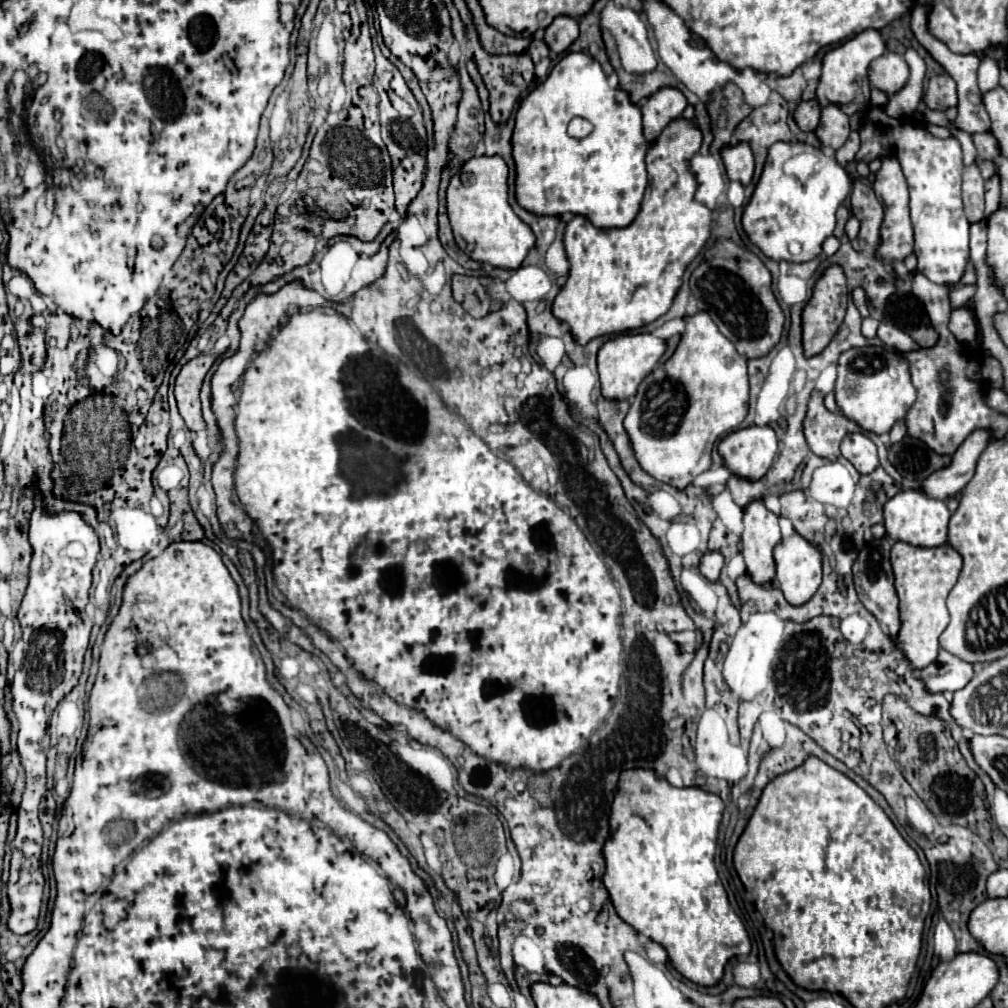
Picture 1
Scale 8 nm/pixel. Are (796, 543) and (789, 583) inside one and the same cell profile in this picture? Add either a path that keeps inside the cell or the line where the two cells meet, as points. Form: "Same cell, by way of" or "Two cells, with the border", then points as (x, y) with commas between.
Same cell, by way of (791, 575)

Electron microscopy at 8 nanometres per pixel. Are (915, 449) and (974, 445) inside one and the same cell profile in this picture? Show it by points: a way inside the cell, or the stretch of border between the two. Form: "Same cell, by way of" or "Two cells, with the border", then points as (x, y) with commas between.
Two cells, with the border (923, 483), (934, 471), (947, 467), (951, 463), (951, 456)

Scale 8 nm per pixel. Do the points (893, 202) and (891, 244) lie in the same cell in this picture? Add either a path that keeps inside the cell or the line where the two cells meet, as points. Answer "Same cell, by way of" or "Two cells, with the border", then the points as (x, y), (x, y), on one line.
Same cell, by way of (905, 221)

